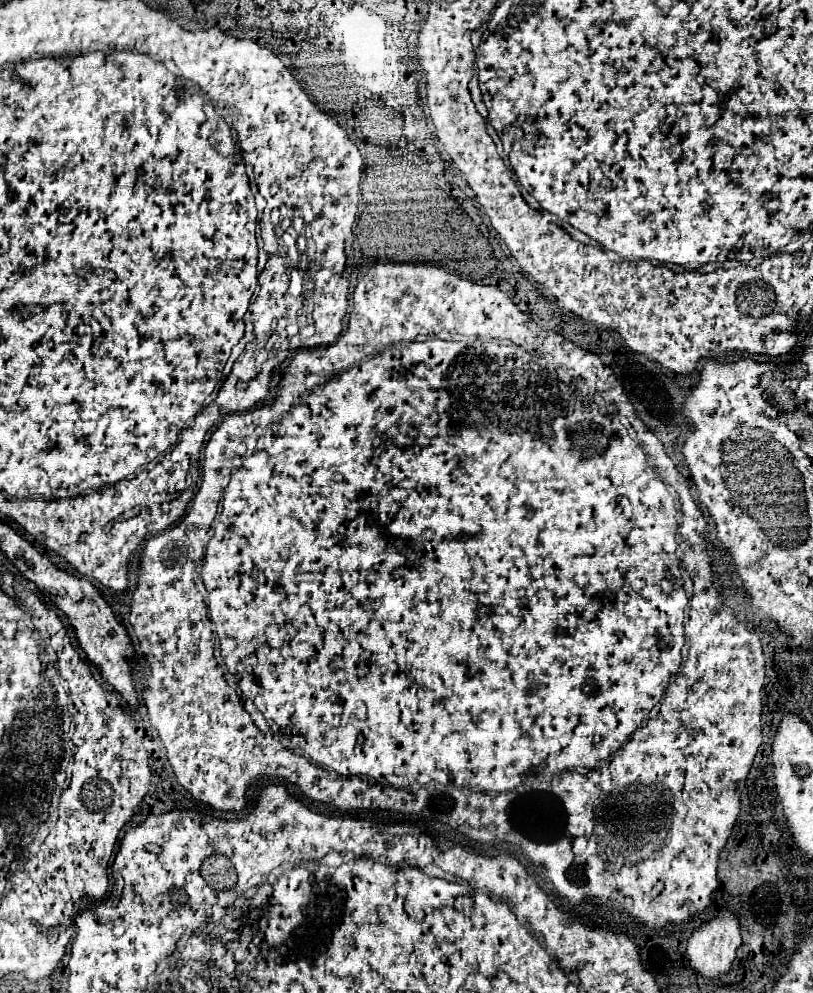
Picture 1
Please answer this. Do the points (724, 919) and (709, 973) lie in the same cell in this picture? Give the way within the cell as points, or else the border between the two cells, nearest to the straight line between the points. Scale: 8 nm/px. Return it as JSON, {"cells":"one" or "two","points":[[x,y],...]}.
{"cells":"one","points":[[723,964]]}

